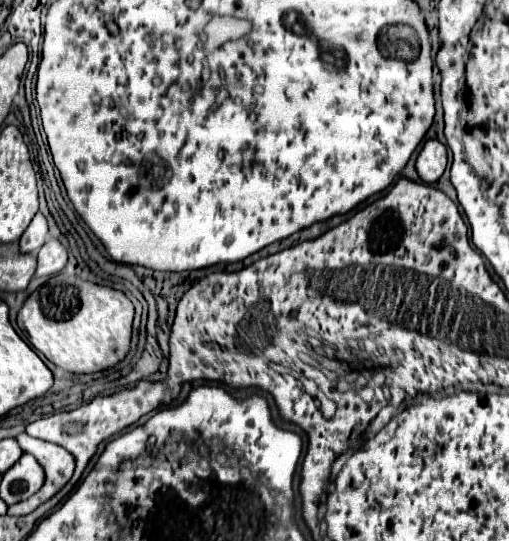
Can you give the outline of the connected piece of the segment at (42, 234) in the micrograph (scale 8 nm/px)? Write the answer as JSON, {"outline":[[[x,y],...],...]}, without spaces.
{"outline":[[[38,212],[20,238],[20,250],[22,252],[38,252],[42,248],[42,244],[46,242],[46,238],[48,238],[48,220],[42,212]]]}

